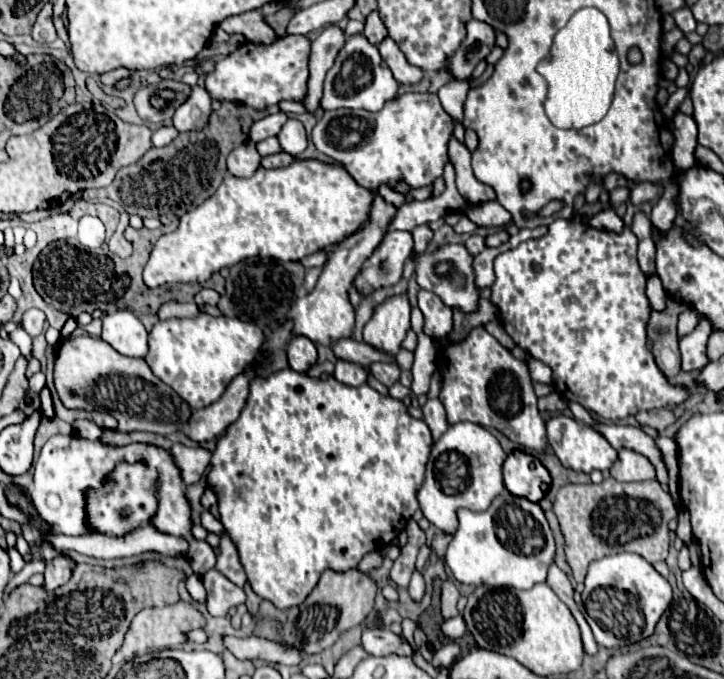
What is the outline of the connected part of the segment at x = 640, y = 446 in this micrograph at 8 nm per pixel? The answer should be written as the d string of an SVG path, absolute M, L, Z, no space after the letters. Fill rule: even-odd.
M596 423L594 429L598 433L602 433L606 437L606 441L614 447L614 449L634 449L642 455L646 455L650 459L650 463L656 467L658 473L658 481L666 487L668 483L668 473L666 467L662 463L662 453L656 449L654 439L648 437L640 427L628 427L628 425L614 425L614 423Z

